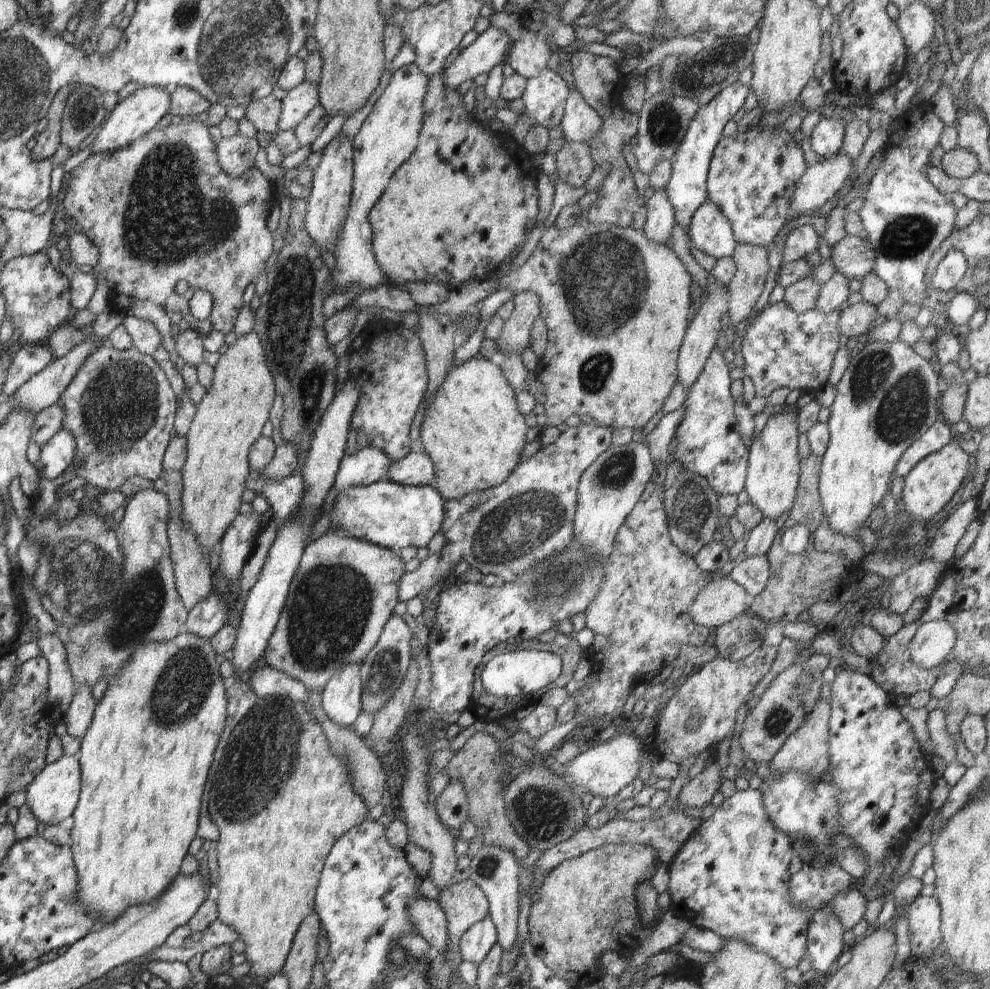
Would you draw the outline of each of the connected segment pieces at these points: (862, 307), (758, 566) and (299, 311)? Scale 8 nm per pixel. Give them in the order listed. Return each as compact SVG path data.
M864 300L849 305L840 312L839 332L848 338L856 338L857 336L863 339L875 324L874 320L878 314L877 306Z
M764 555L741 556L728 576L746 589L751 600L765 589L768 582L768 559Z
M291 200L284 248L268 272L268 288L255 311L255 327L263 353L274 377L275 391L283 396L285 413L281 420L283 437L297 446L304 463L313 432L335 395L337 357L327 339L322 313L324 299L335 291L333 276L324 264L305 227L307 201Z

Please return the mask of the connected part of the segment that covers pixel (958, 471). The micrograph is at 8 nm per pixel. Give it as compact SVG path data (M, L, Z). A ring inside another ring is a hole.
M948 443L915 464L910 474L903 478L905 485L901 498L904 500L907 514L924 523L934 518L956 494L962 480L966 478L969 466L970 454L961 449L961 446L952 443Z

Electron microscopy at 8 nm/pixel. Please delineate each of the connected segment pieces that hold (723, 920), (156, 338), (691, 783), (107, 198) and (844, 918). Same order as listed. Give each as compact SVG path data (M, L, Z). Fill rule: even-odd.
M760 789L736 791L716 807L713 816L702 820L669 865L670 910L691 925L718 934L723 939L738 937L771 956L783 969L796 968L806 957L807 930L811 913L797 907L787 895L788 865L793 851L787 834L774 828L764 810Z
M126 316L122 323L132 339L133 346L141 353L153 355L157 348L164 344L158 329L149 320Z
M715 761L693 779L689 779L677 797L680 804L686 808L700 808L710 804L721 786L720 779L723 777L720 771L718 762Z
M193 120L191 123L171 124L159 130L153 128L144 136L133 140L124 148L115 150L113 153L92 153L82 164L71 170L68 188L63 200L63 207L67 215L80 223L83 228L82 232L88 236L90 243L98 247L98 264L93 271L102 271L105 274L110 296L120 295L136 298L139 301L152 301L170 314L180 312L182 318L190 325L190 329L200 332L202 336L207 335L210 331L218 331L226 335L233 330L236 317L243 306L242 294L244 294L246 286L250 282L259 282L260 276L264 274L264 263L273 254L272 245L274 244L274 236L266 227L266 222L272 210L272 200L276 197L276 194L272 192L274 188L270 186L270 181L255 166L250 167L239 177L228 176L221 169L221 164L217 159L217 147L208 130L209 127L206 124L197 120ZM182 281L186 281L189 288L186 292L178 294L175 287ZM198 289L208 291L213 300L212 312L203 321L196 320L189 309L190 297Z
M852 890L845 895L835 896L829 903L828 907L842 923L845 930L853 928L859 920L866 918L864 914L868 896L858 890Z

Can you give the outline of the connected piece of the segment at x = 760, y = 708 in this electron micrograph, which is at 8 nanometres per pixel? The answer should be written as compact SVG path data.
M812 655L804 662L780 672L769 684L753 710L748 711L740 734L744 754L754 762L771 762L786 739L803 725L808 713L820 699L822 673L828 668L829 658Z

